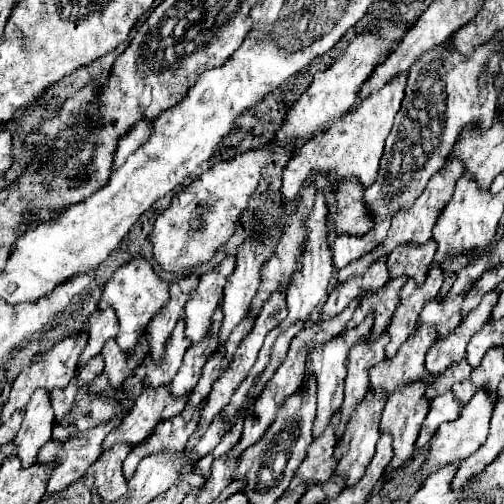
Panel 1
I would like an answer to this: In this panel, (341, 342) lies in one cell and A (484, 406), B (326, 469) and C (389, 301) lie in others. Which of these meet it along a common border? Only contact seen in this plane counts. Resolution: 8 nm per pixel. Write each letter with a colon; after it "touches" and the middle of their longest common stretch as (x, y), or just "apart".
A: apart
B: touches (328, 423)
C: touches (373, 321)

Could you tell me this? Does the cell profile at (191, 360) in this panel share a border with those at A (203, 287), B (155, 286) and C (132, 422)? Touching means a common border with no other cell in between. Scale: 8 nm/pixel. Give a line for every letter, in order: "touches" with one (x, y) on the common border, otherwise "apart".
A: touches (209, 325)
B: apart
C: touches (173, 395)

